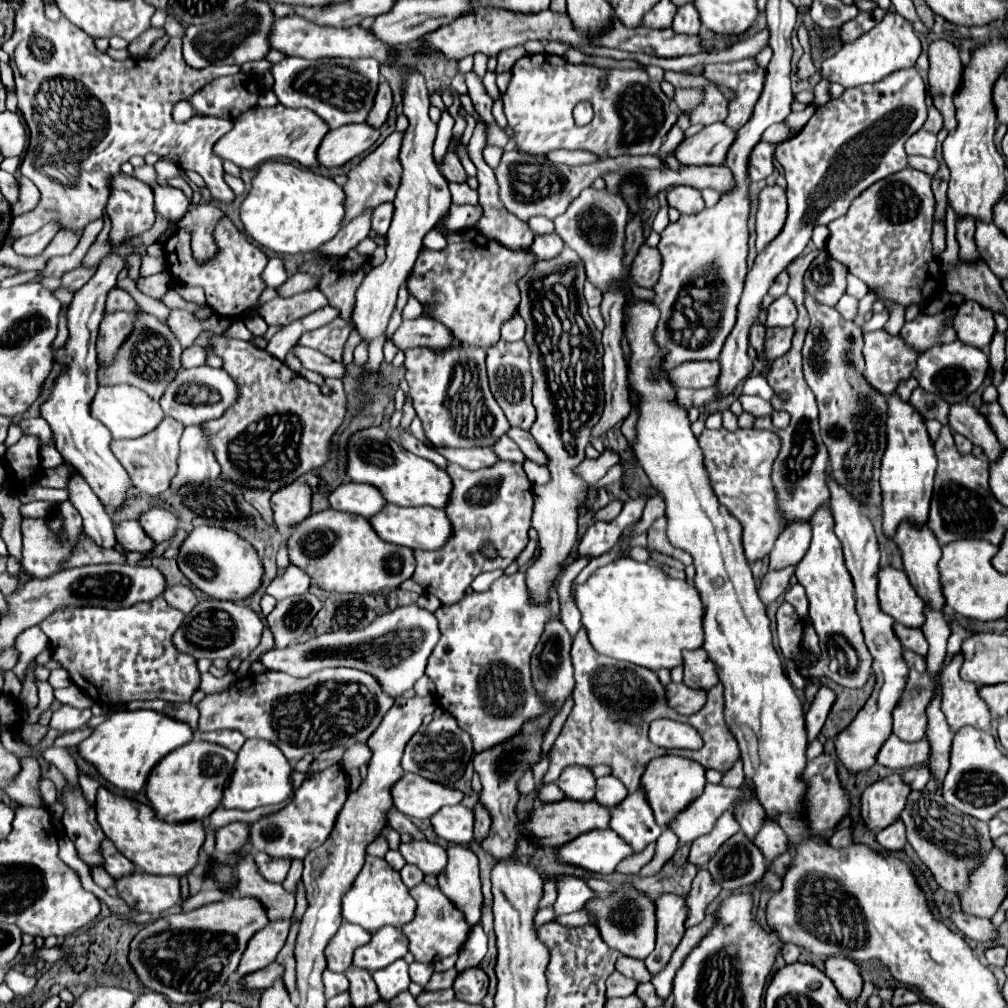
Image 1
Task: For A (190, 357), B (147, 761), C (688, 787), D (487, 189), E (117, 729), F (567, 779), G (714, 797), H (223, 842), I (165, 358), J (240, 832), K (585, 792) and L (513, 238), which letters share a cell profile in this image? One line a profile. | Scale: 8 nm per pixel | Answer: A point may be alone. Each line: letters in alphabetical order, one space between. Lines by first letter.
A
B E
C
D L
F K
G
H J
I

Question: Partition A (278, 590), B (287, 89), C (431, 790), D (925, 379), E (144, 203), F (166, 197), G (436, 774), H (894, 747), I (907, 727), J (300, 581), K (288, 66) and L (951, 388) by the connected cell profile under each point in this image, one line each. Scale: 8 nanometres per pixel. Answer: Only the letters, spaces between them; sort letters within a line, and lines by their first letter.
A J
B K
C
D L
E
F
G
H
I

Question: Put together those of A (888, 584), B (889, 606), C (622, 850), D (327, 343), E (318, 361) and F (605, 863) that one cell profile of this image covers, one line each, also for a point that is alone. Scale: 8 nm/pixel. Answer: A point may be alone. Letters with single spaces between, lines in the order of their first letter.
A B
C F
D
E

